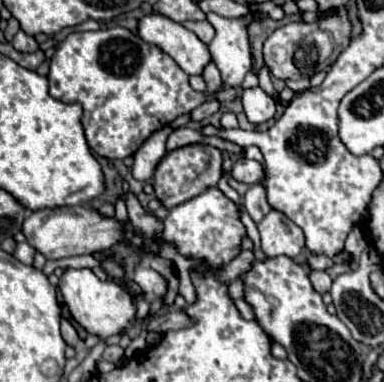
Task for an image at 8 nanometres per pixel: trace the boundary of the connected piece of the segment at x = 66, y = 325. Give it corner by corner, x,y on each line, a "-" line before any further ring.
62,319
62,337
64,337
64,341
66,341
70,347
76,347
76,343
80,341
76,329
72,327
72,323
70,323
68,319

